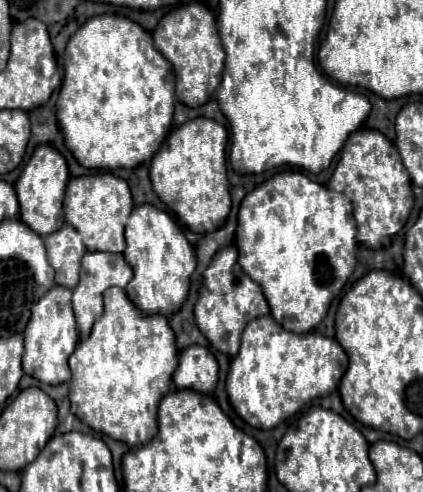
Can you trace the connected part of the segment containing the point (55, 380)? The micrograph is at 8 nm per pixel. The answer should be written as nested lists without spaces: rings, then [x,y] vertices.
[[[53,286],[33,308],[31,320],[23,332],[25,336],[25,354],[23,354],[23,370],[25,374],[37,378],[45,384],[63,384],[71,380],[71,372],[67,366],[67,358],[77,346],[77,324],[71,310],[71,290],[65,286]]]

